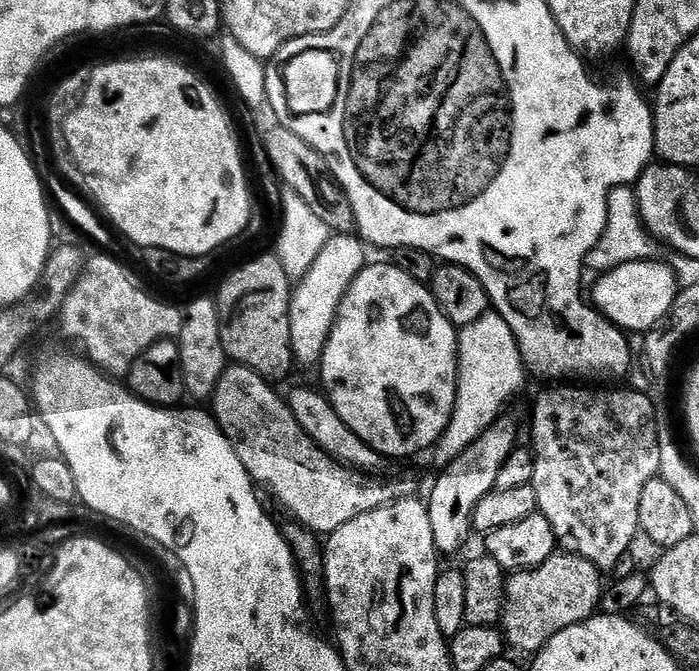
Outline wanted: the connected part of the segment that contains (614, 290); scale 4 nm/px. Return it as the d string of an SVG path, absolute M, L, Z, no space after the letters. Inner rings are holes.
M659 259L628 261L616 267L610 267L592 288L592 300L596 308L605 316L609 325L625 333L644 332L648 334L657 327L656 323L667 317L670 298L678 292L675 273L667 263L659 264Z

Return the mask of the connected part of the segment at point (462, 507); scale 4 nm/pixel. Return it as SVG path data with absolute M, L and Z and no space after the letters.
M501 418L488 427L485 432L479 433L473 439L472 445L461 454L455 456L443 469L444 472L436 480L436 485L432 488L432 493L426 496L428 505L428 513L430 514L430 526L434 530L434 542L436 543L437 553L456 552L468 540L468 535L473 535L472 515L478 506L478 502L482 497L488 495L496 487L496 473L502 470L503 464L517 447L516 435L520 432L520 428L512 420Z

